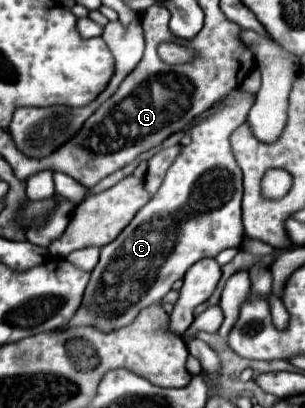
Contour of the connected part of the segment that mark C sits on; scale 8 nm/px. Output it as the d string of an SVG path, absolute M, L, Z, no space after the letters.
M236 87L232 93L228 93L228 97L222 97L216 103L216 107L224 105L224 109L212 111L206 119L202 119L190 129L192 143L184 147L182 153L176 157L158 193L136 213L132 223L120 233L120 237L112 241L112 245L100 249L100 261L90 273L90 283L84 291L84 301L80 303L80 309L74 313L72 321L66 327L88 325L104 333L116 331L132 323L144 307L160 303L162 297L172 289L174 281L184 277L190 265L206 257L216 257L220 251L228 247L240 245L240 241L244 239L241 209L243 176L230 155L228 137L236 129L236 125L242 125L246 121L252 101L254 97L240 97L240 87Z

